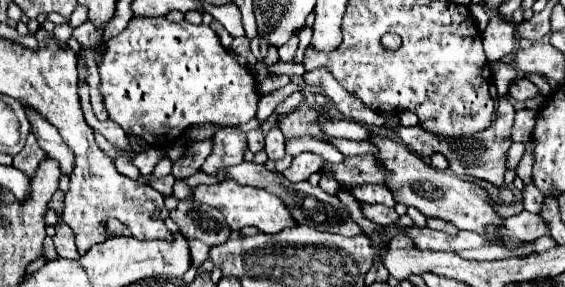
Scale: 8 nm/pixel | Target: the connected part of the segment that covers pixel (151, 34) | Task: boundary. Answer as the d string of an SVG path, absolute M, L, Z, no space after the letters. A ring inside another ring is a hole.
M132 17L128 27L108 41L108 51L100 65L100 91L110 119L126 133L138 135L150 145L170 143L194 125L242 125L254 119L260 101L254 75L222 47L218 35L208 25L192 25L188 21L172 23L166 17Z

